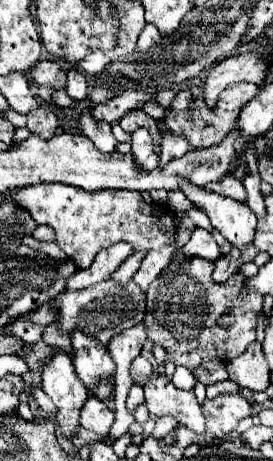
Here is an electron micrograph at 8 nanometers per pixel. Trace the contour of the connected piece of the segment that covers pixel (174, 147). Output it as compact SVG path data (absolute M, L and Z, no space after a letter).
M163 127L161 135L163 135L163 143L161 143L161 165L167 163L169 159L185 155L189 149L193 149L191 143L187 141L187 137L183 137L183 133L175 133L173 129Z

